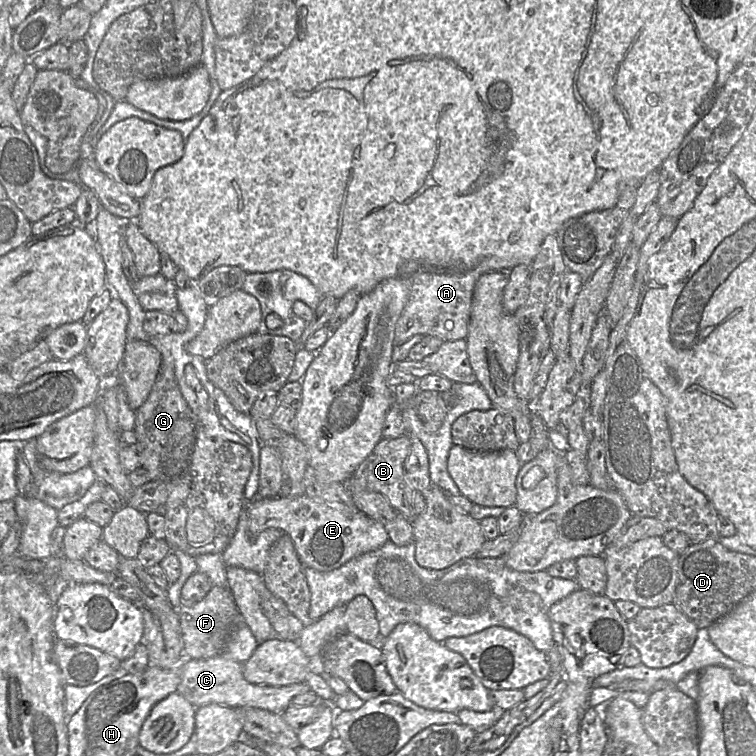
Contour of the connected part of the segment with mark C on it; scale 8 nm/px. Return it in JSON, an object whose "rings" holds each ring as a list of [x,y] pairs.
{"rings":[[[222,656],[204,659],[186,658],[180,664],[181,681],[177,692],[196,709],[207,704],[221,704],[232,708],[257,708],[273,713],[281,713],[291,700],[306,693],[310,688],[305,683],[286,686],[253,684],[243,676],[243,663]]]}

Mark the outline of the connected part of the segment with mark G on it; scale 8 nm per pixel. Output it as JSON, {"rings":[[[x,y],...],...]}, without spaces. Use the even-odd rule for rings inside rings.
{"rings":[[[164,360],[146,401],[135,410],[134,433],[141,445],[142,468],[150,473],[152,481],[162,481],[167,487],[164,539],[172,552],[183,551],[195,558],[203,554],[222,554],[248,503],[245,486],[252,469],[249,449],[206,433],[180,391],[174,364]],[[195,507],[205,509],[215,523],[214,534],[202,543],[189,541],[186,533],[188,515]]]}

